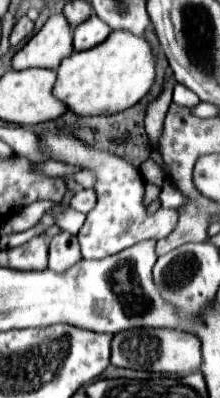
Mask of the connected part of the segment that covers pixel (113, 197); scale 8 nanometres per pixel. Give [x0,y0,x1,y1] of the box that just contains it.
[39,130,179,260]

